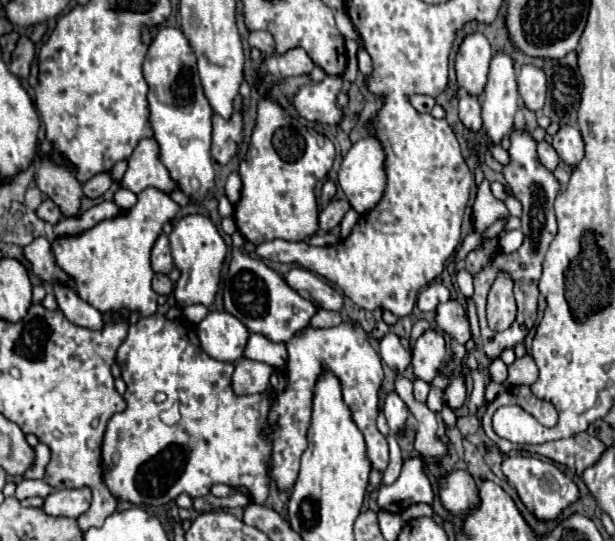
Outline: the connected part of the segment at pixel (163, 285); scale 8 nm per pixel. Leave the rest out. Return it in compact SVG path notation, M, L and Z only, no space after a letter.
M158 273L158 275L154 275L154 279L152 279L152 289L154 289L158 295L168 295L168 293L172 293L172 281L168 279L168 275Z

